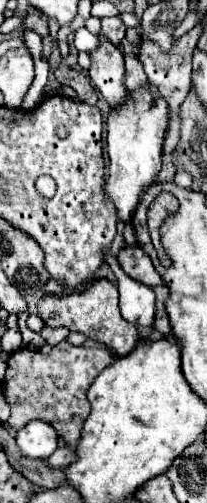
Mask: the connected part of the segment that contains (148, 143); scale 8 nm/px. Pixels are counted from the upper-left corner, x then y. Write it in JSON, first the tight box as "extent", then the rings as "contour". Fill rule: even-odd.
{"extent":[104,87,168,223],"contour":[[[156,87],[138,89],[128,93],[124,107],[112,109],[108,115],[108,159],[110,177],[104,185],[106,203],[114,205],[116,217],[128,223],[148,187],[156,183],[162,169],[162,143],[168,127],[168,107]]]}

